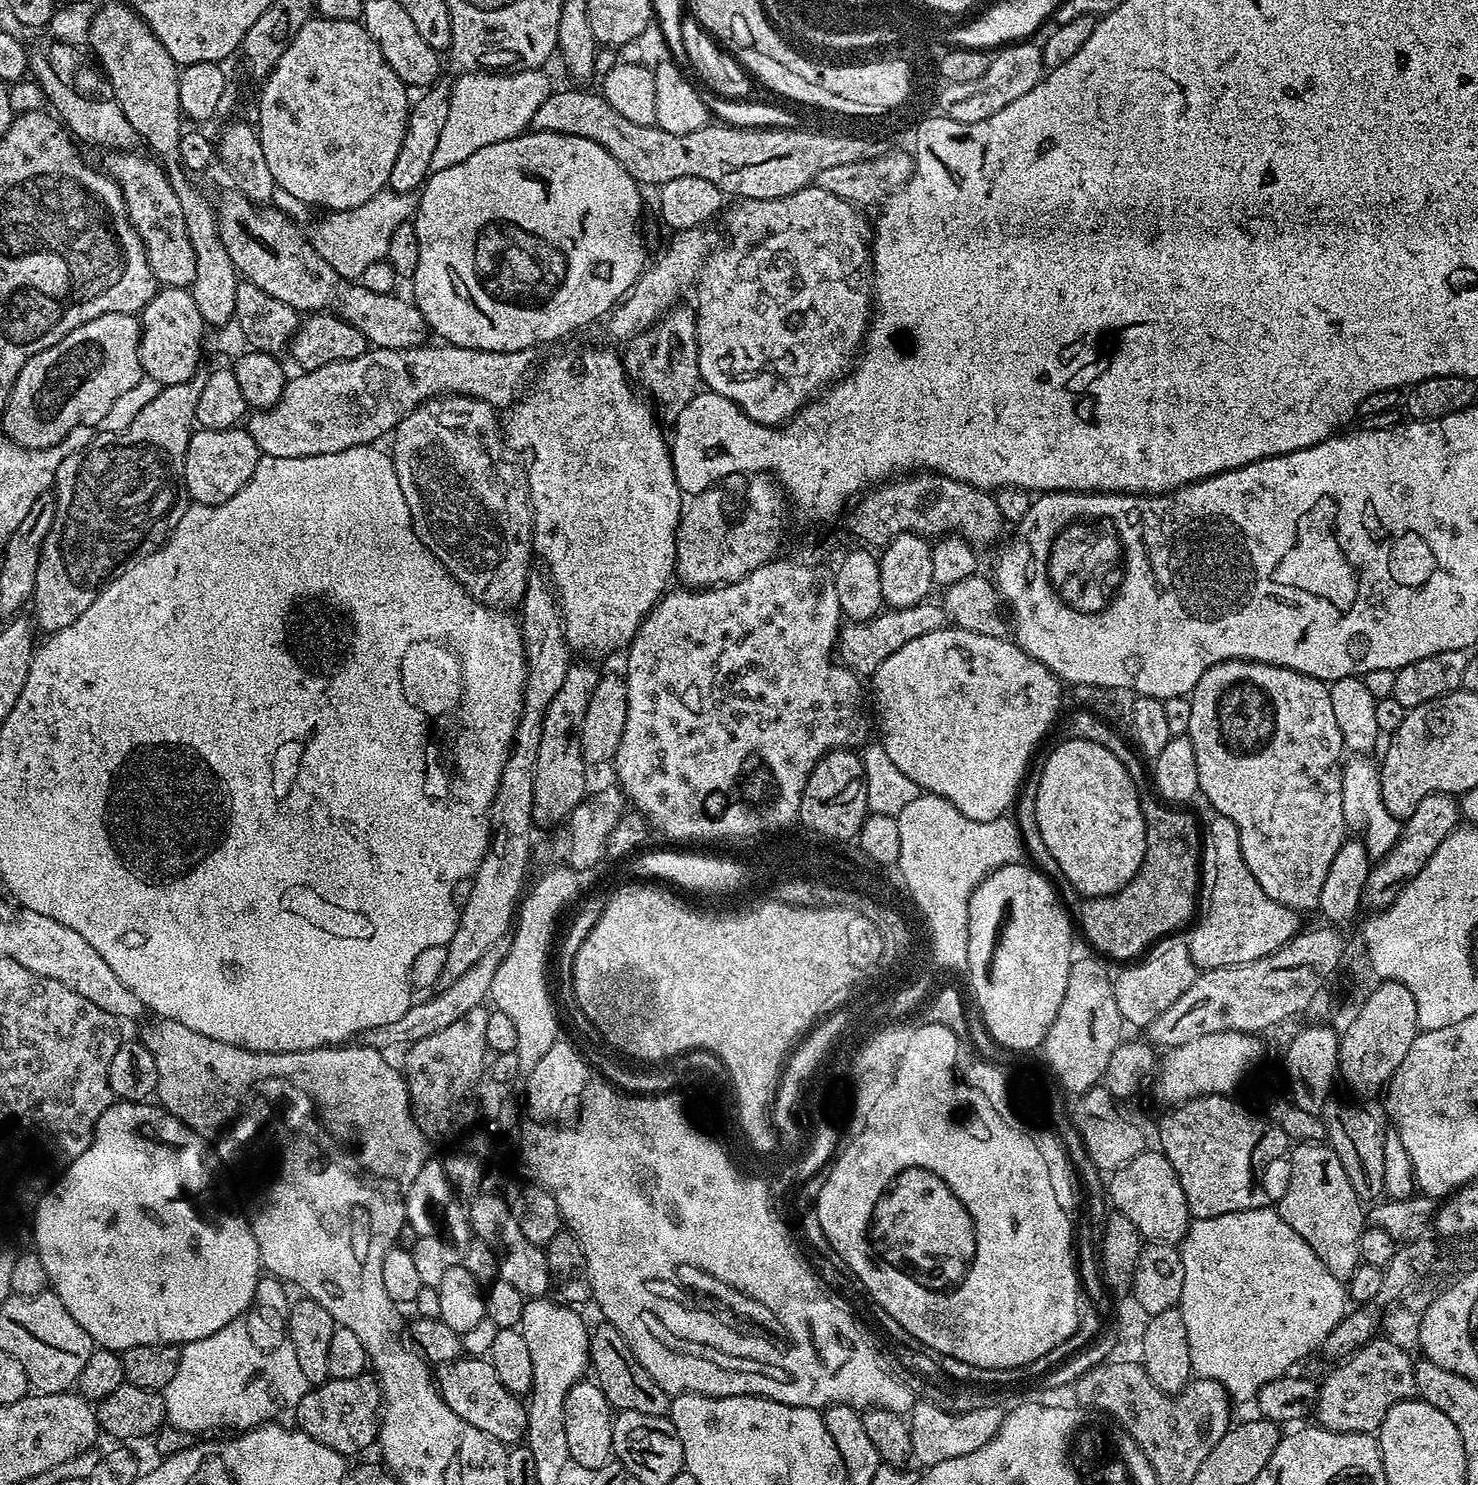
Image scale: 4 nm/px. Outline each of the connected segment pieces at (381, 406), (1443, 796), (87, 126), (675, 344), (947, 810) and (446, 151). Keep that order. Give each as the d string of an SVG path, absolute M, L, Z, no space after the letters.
M447 342L425 343L419 348L377 348L373 347L367 350L360 357L350 358L349 360L340 360L330 362L318 369L310 369L301 371L300 376L296 376L287 381L282 390L282 398L278 398L278 402L273 408L256 410L247 417L246 431L252 435L254 442L260 448L264 456L273 456L274 458L306 458L307 456L337 456L342 450L350 450L351 448L362 448L365 446L375 445L376 440L380 440L389 435L399 424L400 419L406 414L410 414L418 405L424 403L425 400L431 400L445 394L455 394L457 396L473 396L475 400L484 400L487 404L491 404L497 410L507 410L516 403L521 395L520 387L524 384L524 375L532 368L532 363L536 360L536 352L529 350L527 352L491 352L490 350L478 350L477 348L459 348L456 344Z
M1435 792L1422 802L1403 821L1404 833L1396 840L1396 845L1381 858L1375 861L1374 867L1368 873L1368 881L1364 887L1363 903L1373 904L1373 909L1379 910L1392 904L1394 898L1400 893L1400 889L1413 880L1422 866L1426 866L1429 857L1450 835L1455 832L1461 821L1459 799L1451 792Z
M45 38L41 44L32 44L27 51L31 79L39 84L51 111L77 141L102 144L104 149L117 152L131 152L141 143L138 130L130 126L130 118L122 114L122 106L116 99L95 100L94 97L80 92L79 86L76 85L76 71L80 68L80 50L77 45L68 44L64 40Z
M692 310L680 311L664 313L655 324L633 336L625 347L629 348L622 352L622 363L629 381L651 401L659 419L668 426L675 425L678 414L682 414L682 410L690 406L690 402L702 388L698 366L696 314Z
M922 794L897 817L898 840L903 845L904 872L937 935L940 956L964 956L968 940L968 907L974 890L996 868L1017 863L1025 855L1015 819L1007 815L978 822L966 818L946 798Z
M526 68L507 74L496 70L468 70L460 74L448 96L450 114L440 139L439 167L462 162L474 150L482 150L482 146L521 135L531 125L534 110L554 91L546 73L539 68Z

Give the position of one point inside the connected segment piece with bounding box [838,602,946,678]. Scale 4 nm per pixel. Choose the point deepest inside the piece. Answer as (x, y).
(862, 646)

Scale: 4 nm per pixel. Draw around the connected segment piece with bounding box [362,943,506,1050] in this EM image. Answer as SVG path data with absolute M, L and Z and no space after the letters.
M503 943L486 950L486 954L482 954L482 958L478 958L478 962L474 962L474 966L470 966L470 970L466 970L466 974L462 974L462 978L458 978L458 982L447 985L440 990L444 992L430 997L425 1004L413 1003L406 1010L406 1014L402 1014L402 1018L398 1018L386 1026L374 1026L370 1030L366 1030L362 1033L363 1043L369 1048L389 1050L388 1048L394 1047L395 1044L411 1046L438 1030L446 1030L446 1026L450 1026L450 1022L458 1022L458 1018L464 1018L470 1010L481 1007L491 997L494 974L497 973L498 966L502 966L505 951Z

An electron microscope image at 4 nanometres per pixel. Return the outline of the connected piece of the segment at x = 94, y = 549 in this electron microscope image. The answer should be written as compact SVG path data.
M199 370L186 382L163 385L158 398L142 406L142 411L126 430L93 435L89 447L70 454L62 466L58 466L54 477L54 520L42 542L36 585L30 601L30 608L36 611L34 624L39 631L41 628L44 634L51 634L70 626L70 622L98 598L102 589L133 567L137 560L161 548L176 530L178 522L182 522L182 514L186 514L190 503L184 481L186 450L196 424L198 398L207 377L207 371Z

